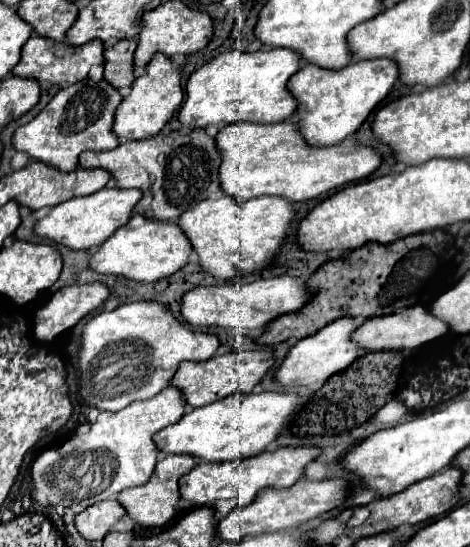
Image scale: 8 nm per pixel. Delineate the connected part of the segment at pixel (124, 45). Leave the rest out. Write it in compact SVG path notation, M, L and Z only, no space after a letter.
M137 38L119 40L111 48L105 50L105 74L103 78L109 80L115 88L127 90L135 80L135 64L133 54L137 48Z

